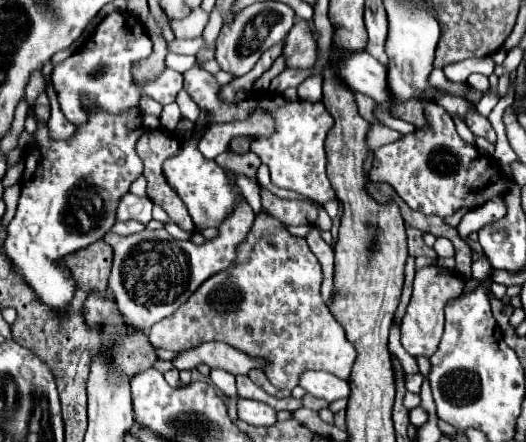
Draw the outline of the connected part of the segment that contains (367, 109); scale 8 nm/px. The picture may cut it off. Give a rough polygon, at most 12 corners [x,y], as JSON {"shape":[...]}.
{"shape":[[357,93],[359,113],[369,123],[379,123],[375,117],[377,103]]}

